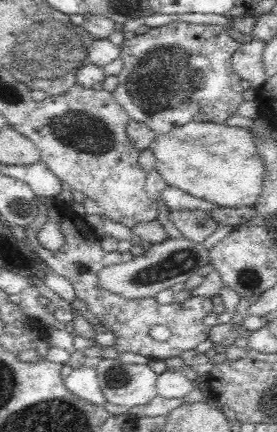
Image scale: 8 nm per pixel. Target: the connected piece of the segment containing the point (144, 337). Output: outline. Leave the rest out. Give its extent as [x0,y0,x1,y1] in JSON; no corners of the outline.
[25,201,214,360]

